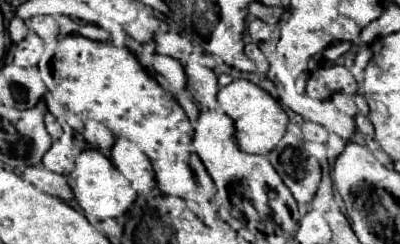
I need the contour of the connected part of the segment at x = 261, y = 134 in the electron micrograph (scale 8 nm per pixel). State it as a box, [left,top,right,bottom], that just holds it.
[217,79,287,155]

